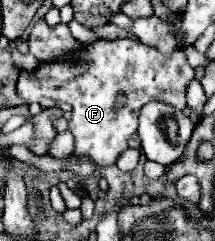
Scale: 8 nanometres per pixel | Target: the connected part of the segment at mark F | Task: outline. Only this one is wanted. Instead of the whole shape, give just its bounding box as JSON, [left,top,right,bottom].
[17,39,195,167]

